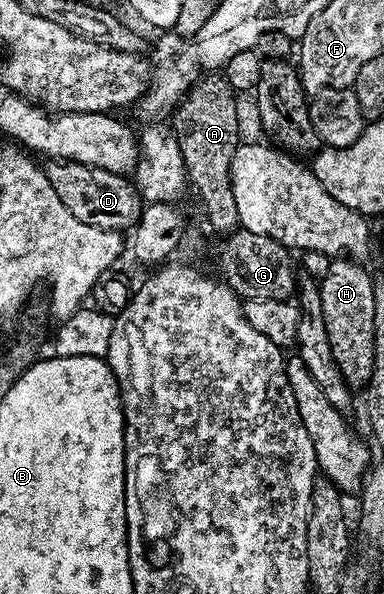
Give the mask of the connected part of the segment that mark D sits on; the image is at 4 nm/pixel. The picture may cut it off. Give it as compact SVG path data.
M54 158L44 163L43 169L61 202L65 203L66 209L79 222L96 226L97 229L122 233L134 229L139 223L143 199L138 188L126 175L90 167L75 160L59 161Z

